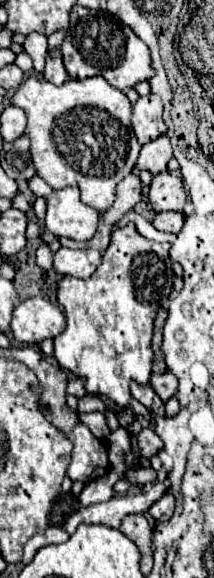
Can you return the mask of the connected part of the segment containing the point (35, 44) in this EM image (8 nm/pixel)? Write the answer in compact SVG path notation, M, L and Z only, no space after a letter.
M29 33L29 35L25 35L23 47L31 55L31 59L33 59L33 69L37 73L41 73L43 67L45 67L45 55L49 51L47 49L47 37L41 35L41 33Z

